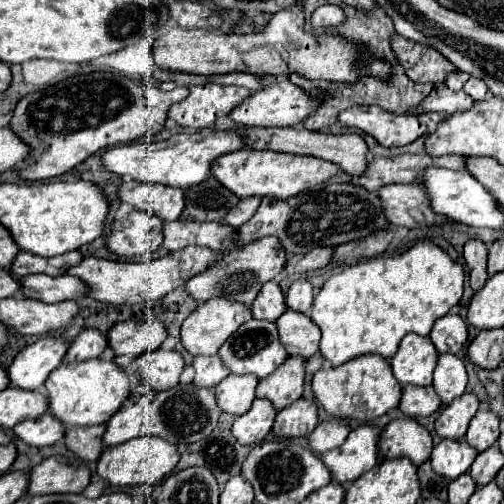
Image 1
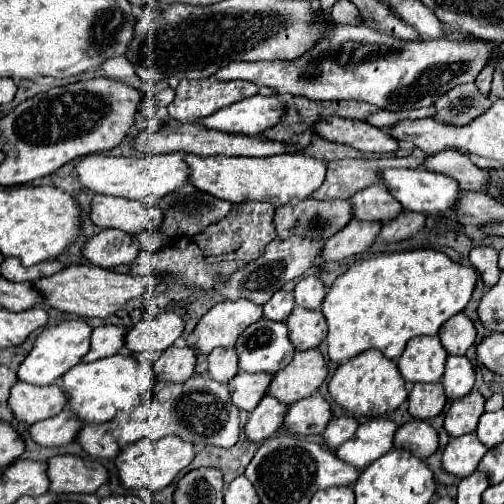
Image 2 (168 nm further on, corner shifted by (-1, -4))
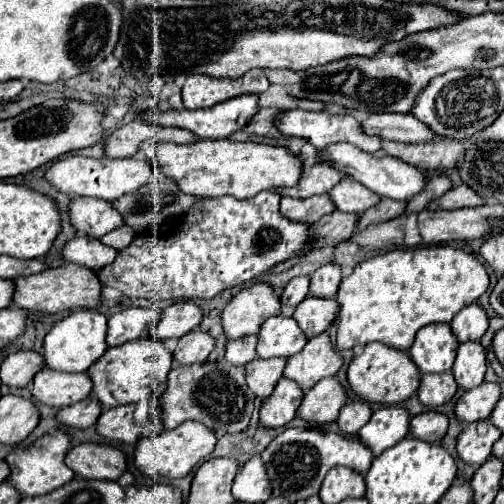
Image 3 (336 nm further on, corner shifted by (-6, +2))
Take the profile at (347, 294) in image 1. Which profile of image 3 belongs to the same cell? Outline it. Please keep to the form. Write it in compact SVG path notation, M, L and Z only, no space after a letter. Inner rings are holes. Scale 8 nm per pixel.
M452 245L392 249L374 255L358 263L340 283L336 345L338 349L354 349L380 341L408 351L420 327L450 323L462 307L472 305L488 289L488 283L486 267L474 255Z

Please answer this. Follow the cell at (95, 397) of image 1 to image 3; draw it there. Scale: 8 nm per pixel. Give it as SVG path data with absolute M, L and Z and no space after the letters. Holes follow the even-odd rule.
M136 339L118 347L108 347L100 359L86 371L92 379L92 393L102 405L102 409L120 407L128 403L140 403L156 391L160 395L166 389L166 375L172 365L172 353L168 353L162 341L152 339Z

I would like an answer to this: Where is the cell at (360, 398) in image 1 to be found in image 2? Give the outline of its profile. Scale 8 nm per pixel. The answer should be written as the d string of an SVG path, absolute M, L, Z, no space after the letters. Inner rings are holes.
M367 349L347 363L339 365L329 381L329 393L341 407L345 407L355 417L385 415L389 411L395 411L407 399L405 379L399 375L397 365L387 359L379 349Z

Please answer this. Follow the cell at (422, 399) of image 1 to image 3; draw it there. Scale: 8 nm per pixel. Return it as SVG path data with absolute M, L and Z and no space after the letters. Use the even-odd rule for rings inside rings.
M450 371L446 373L432 373L422 375L420 387L418 387L418 399L428 409L438 409L446 405L458 391L458 385L454 381L454 375Z

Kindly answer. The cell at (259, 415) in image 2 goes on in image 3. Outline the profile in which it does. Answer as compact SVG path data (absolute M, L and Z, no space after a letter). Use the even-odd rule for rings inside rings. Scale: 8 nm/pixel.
M280 379L270 397L262 401L260 407L260 425L262 427L282 427L296 417L296 411L302 401L302 389L290 381Z

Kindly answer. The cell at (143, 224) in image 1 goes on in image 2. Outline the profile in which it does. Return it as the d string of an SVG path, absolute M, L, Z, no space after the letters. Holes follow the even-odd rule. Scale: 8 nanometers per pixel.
M103 229L87 239L81 253L91 265L111 269L131 263L139 253L139 243L119 229Z

